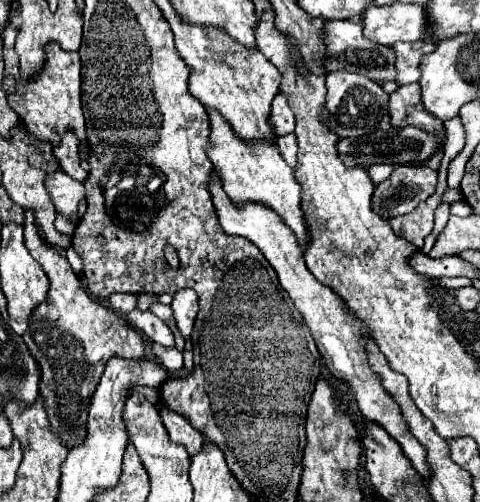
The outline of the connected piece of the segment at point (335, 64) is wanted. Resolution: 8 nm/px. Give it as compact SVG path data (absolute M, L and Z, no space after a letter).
M328 20L324 26L324 38L328 48L328 72L332 70L350 70L358 72L362 76L368 76L374 82L386 82L396 80L396 54L392 52L392 46L374 44L372 40L364 40L364 26L362 22L352 20Z

